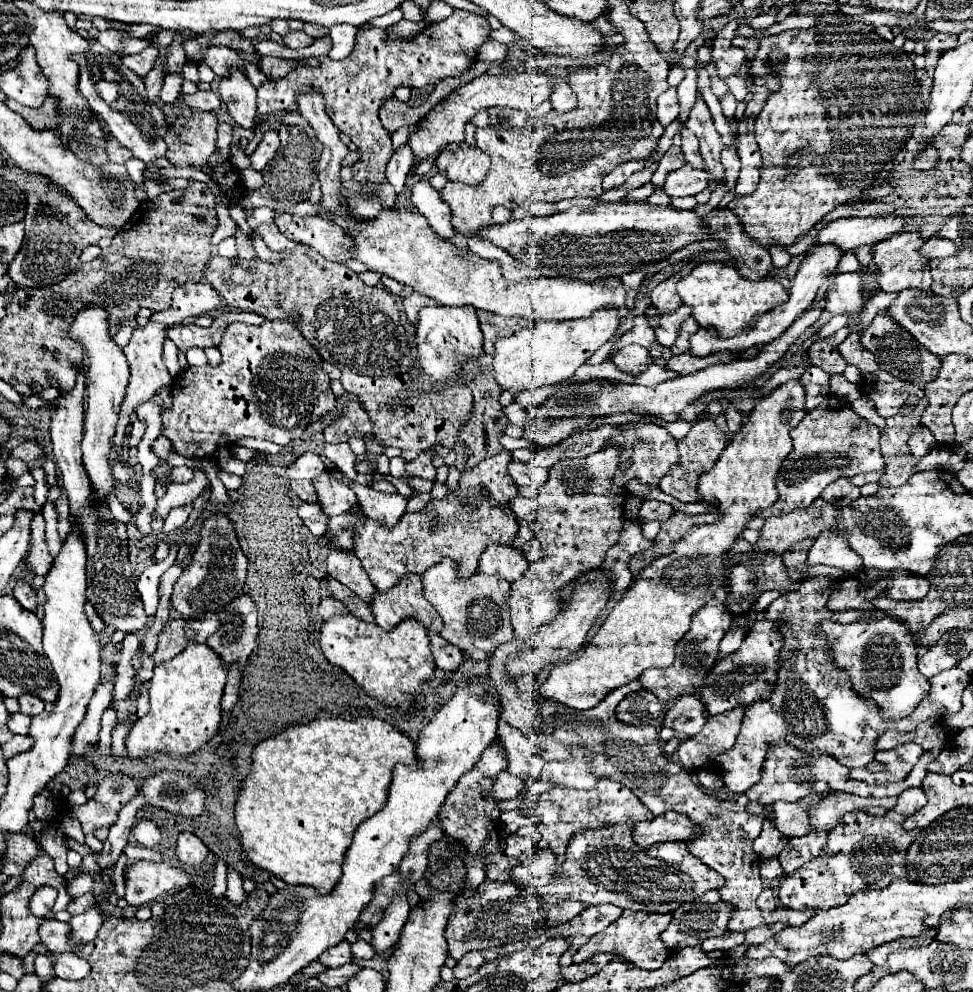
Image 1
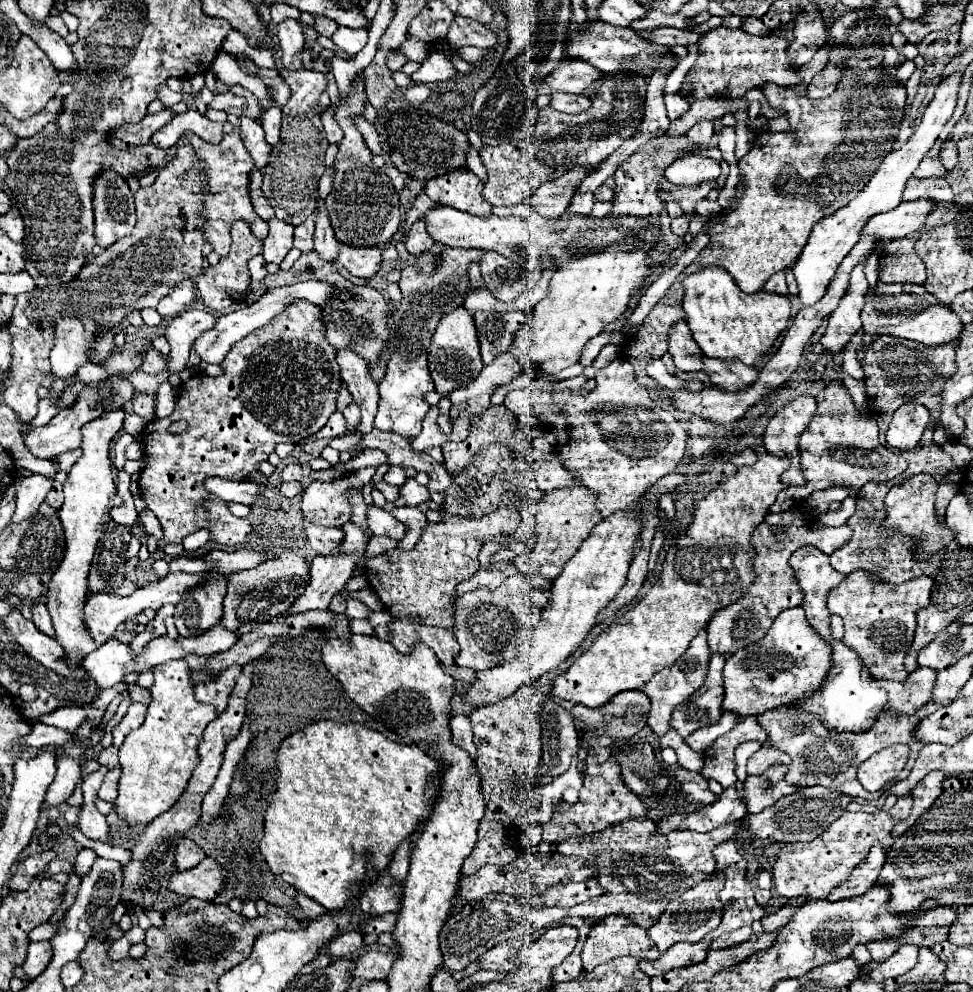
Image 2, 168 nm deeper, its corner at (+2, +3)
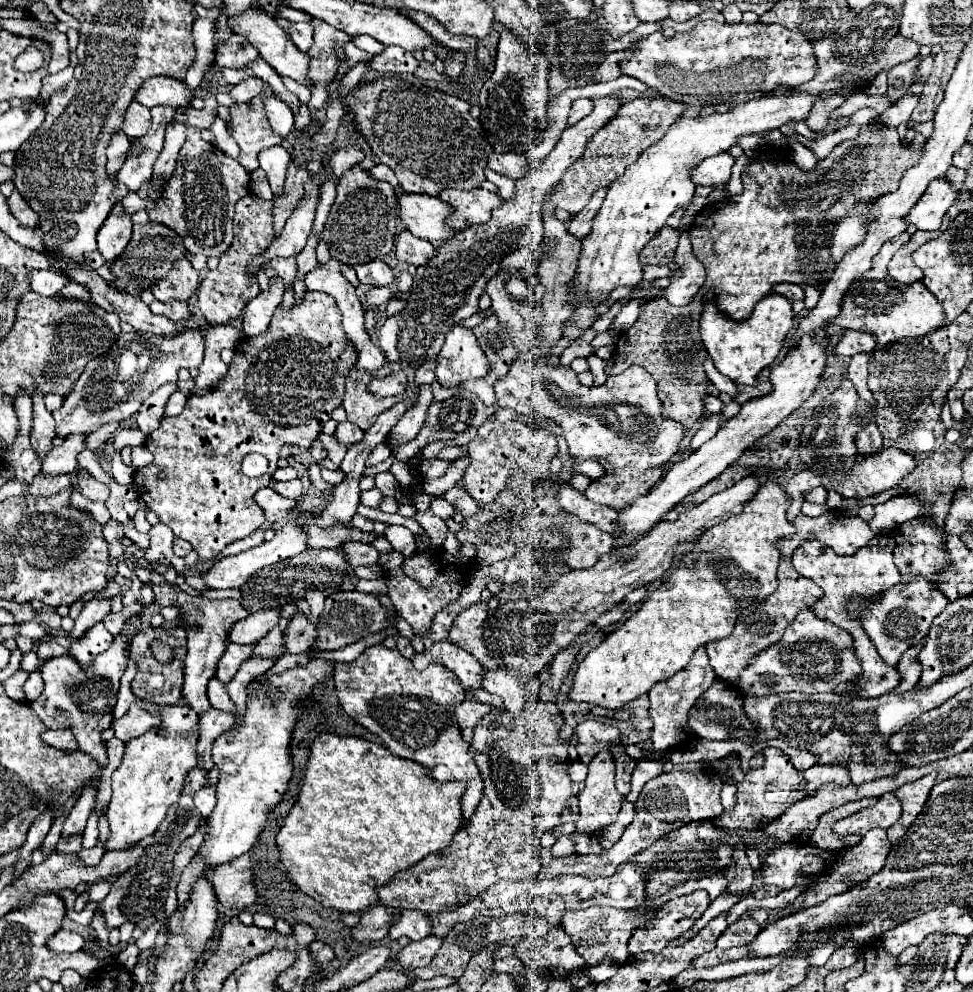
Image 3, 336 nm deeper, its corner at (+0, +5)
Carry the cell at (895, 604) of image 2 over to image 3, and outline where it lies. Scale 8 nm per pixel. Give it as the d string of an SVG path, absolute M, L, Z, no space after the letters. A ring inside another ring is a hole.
M914 577L914 581L910 581L906 585L902 585L902 583L894 585L894 589L888 589L874 603L862 601L862 597L854 597L854 601L850 601L848 611L862 621L862 625L864 625L866 633L870 635L872 643L876 645L880 657L888 665L896 665L906 649L910 649L912 645L918 645L928 635L932 619L938 613L942 613L942 609L946 609L946 605L948 605L948 601L938 589L934 589L924 577ZM860 607L870 607L870 609L862 611Z

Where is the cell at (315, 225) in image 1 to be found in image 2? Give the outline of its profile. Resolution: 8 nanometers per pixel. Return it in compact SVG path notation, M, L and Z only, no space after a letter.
M340 243L340 251L336 257L336 265L340 269L348 269L356 277L374 277L378 273L380 265L380 253L378 247L354 247Z

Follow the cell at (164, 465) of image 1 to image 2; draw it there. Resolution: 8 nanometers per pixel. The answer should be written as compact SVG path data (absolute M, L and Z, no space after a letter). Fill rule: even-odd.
M298 299L296 303L290 303L276 319L272 319L272 323L252 331L250 335L246 335L244 339L240 339L238 343L234 343L226 355L226 359L222 361L222 369L224 373L218 375L218 377L210 377L206 373L194 373L188 381L184 381L180 387L178 387L178 399L176 399L176 409L170 417L166 419L154 419L152 423L146 425L146 429L142 431L142 443L144 443L144 453L148 457L148 465L146 469L140 473L140 491L144 495L144 501L148 505L150 511L154 511L154 515L160 519L160 525L164 529L164 539L166 543L180 543L186 535L190 533L196 533L198 529L210 529L210 539L216 541L216 543L224 543L224 545L238 545L242 541L246 541L246 535L252 531L250 527L250 521L248 519L238 519L234 517L228 509L226 509L226 503L222 499L216 499L214 495L208 495L204 489L202 489L202 481L210 475L218 475L218 477L228 477L228 479L234 479L234 481L242 481L244 477L248 477L252 471L256 471L256 465L264 459L268 459L270 451L274 451L274 445L278 443L298 443L300 439L308 439L310 435L318 433L328 417L336 411L336 397L338 397L338 387L340 387L340 367L336 363L336 351L334 347L328 345L328 341L324 339L324 327L322 327L322 321L320 321L320 309L314 305L314 303L308 303L308 301L302 301ZM176 419L184 419L188 421L188 429L178 433L178 435L172 435L168 433L168 425Z

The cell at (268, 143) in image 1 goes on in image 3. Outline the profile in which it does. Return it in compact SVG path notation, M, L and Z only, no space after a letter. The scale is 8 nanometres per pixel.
M274 95L264 99L264 111L266 117L274 129L274 133L278 133L280 137L286 137L290 133L290 129L294 127L294 115L288 109L286 103L282 103L280 99L276 99Z

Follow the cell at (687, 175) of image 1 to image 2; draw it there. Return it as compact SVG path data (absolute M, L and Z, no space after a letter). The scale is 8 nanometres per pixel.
M688 155L676 159L666 169L666 179L674 185L698 185L708 179L718 179L720 177L720 163L710 159L710 157L698 157L698 155Z

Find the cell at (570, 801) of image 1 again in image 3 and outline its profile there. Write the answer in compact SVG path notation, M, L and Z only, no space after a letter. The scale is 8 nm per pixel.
M598 753L588 765L586 787L580 793L580 819L576 823L576 831L584 835L598 833L606 825L610 825L620 813L622 797L614 787L614 759L610 753Z

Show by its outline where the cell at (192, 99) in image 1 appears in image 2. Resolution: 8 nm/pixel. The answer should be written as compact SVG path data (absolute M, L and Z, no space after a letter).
M218 93L214 95L214 101L208 107L210 109L228 109L228 107L246 109L246 101L242 97L236 97L234 93Z

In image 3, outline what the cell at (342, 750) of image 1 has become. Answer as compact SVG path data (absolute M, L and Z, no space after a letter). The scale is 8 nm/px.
M324 733L320 739L316 739L312 743L312 755L308 761L308 769L306 769L306 777L304 777L304 785L298 797L298 803L290 809L280 833L276 835L276 843L280 849L280 857L284 867L288 869L290 877L294 879L296 887L302 889L306 895L314 897L318 903L322 903L324 907L342 911L342 913L360 913L366 911L370 905L378 903L378 893L376 887L388 885L396 873L410 869L412 865L416 865L420 859L424 859L426 855L446 855L448 847L452 843L452 837L456 835L458 829L462 829L462 807L460 807L460 799L466 791L466 783L464 781L448 781L448 783L440 783L434 781L430 777L426 777L426 767L420 767L414 761L408 759L398 759L394 757L386 747L370 743L370 741L362 741L362 739L350 739L350 737L338 737L338 735L328 735Z

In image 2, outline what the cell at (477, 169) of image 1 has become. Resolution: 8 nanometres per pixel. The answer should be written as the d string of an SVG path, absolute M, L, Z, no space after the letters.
M468 167L454 169L426 183L426 195L438 203L468 211L472 215L490 215L492 207L482 199L482 179Z

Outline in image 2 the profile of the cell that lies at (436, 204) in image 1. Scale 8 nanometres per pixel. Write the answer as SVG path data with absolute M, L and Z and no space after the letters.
M420 217L410 233L408 233L408 241L406 241L406 249L412 253L412 255L418 255L418 253L424 253L424 251L430 251L434 247L436 241L432 241L432 237L428 235L428 229L426 229L426 221Z

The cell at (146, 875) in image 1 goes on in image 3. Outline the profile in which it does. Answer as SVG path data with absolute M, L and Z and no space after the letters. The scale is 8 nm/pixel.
M250 853L242 855L238 861L232 861L230 865L218 865L216 869L208 871L208 877L212 879L218 899L224 907L242 911L254 905L258 899L254 877L252 877Z

